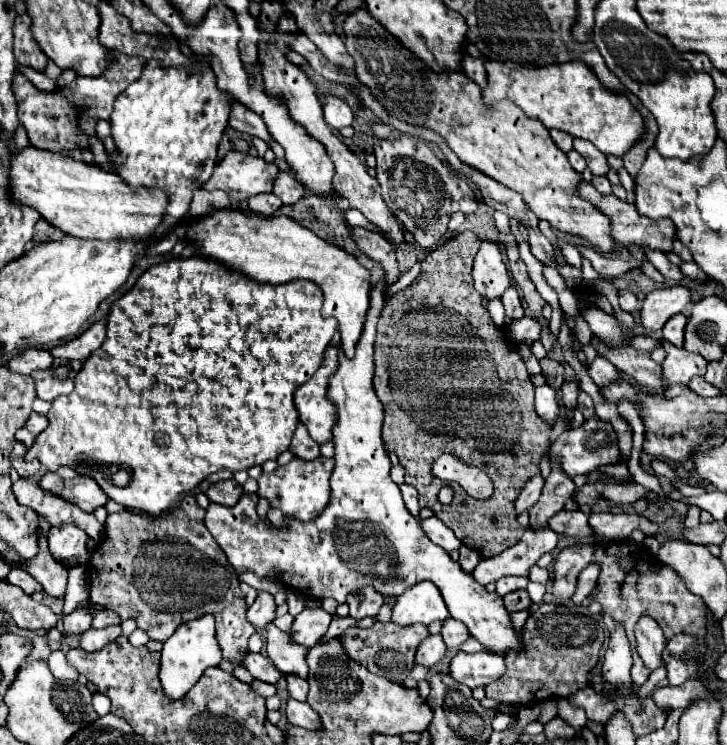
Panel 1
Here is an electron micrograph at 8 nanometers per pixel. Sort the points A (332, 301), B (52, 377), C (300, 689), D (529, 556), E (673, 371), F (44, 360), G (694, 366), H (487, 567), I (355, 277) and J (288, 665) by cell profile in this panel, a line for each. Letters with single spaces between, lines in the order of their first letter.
A I
B
C
D H
E G
F
J

